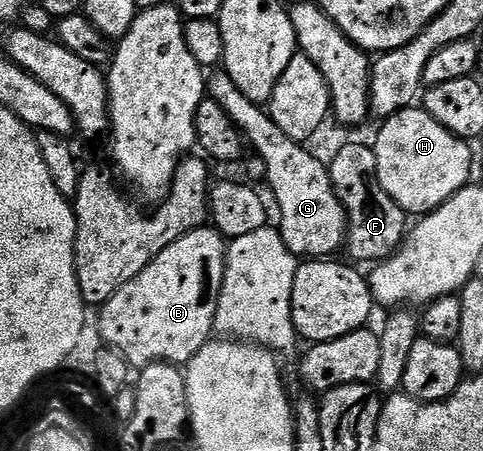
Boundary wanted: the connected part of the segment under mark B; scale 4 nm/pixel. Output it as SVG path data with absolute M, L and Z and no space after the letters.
M209 225L180 236L176 244L168 244L136 280L128 280L97 311L103 343L134 368L154 362L190 363L215 333L214 317L226 271L227 245L227 239Z

